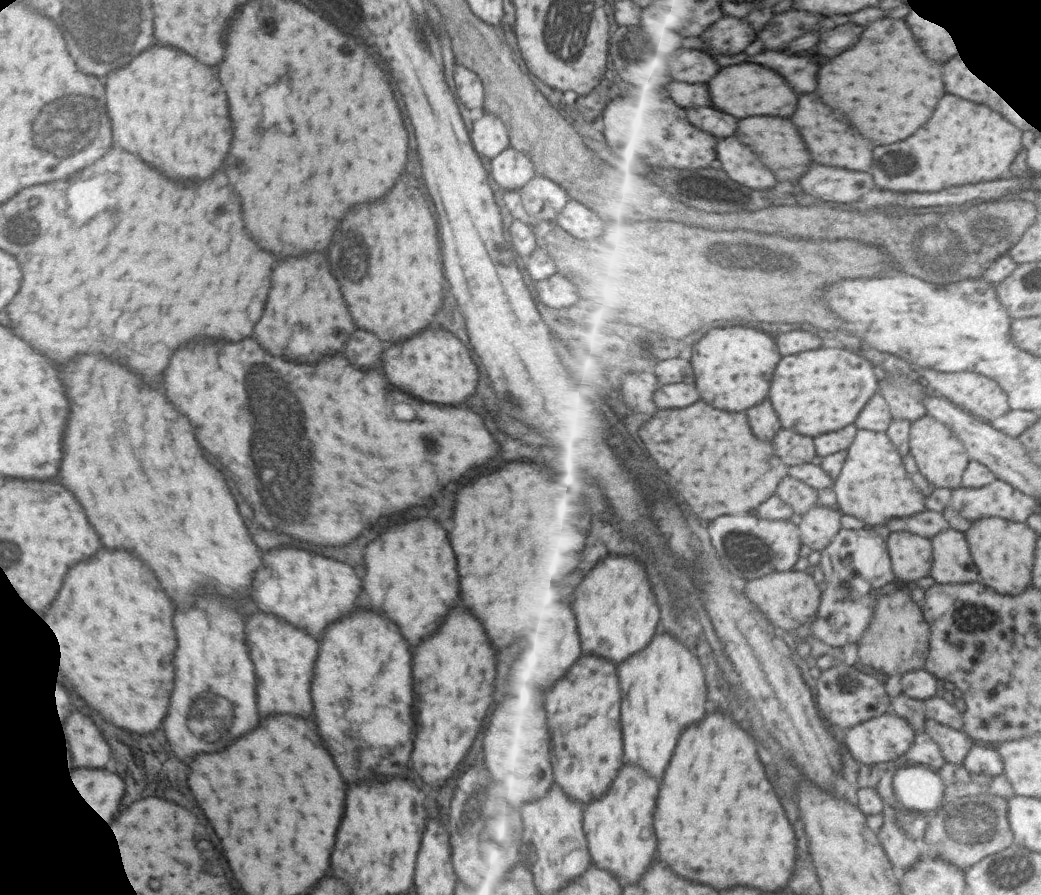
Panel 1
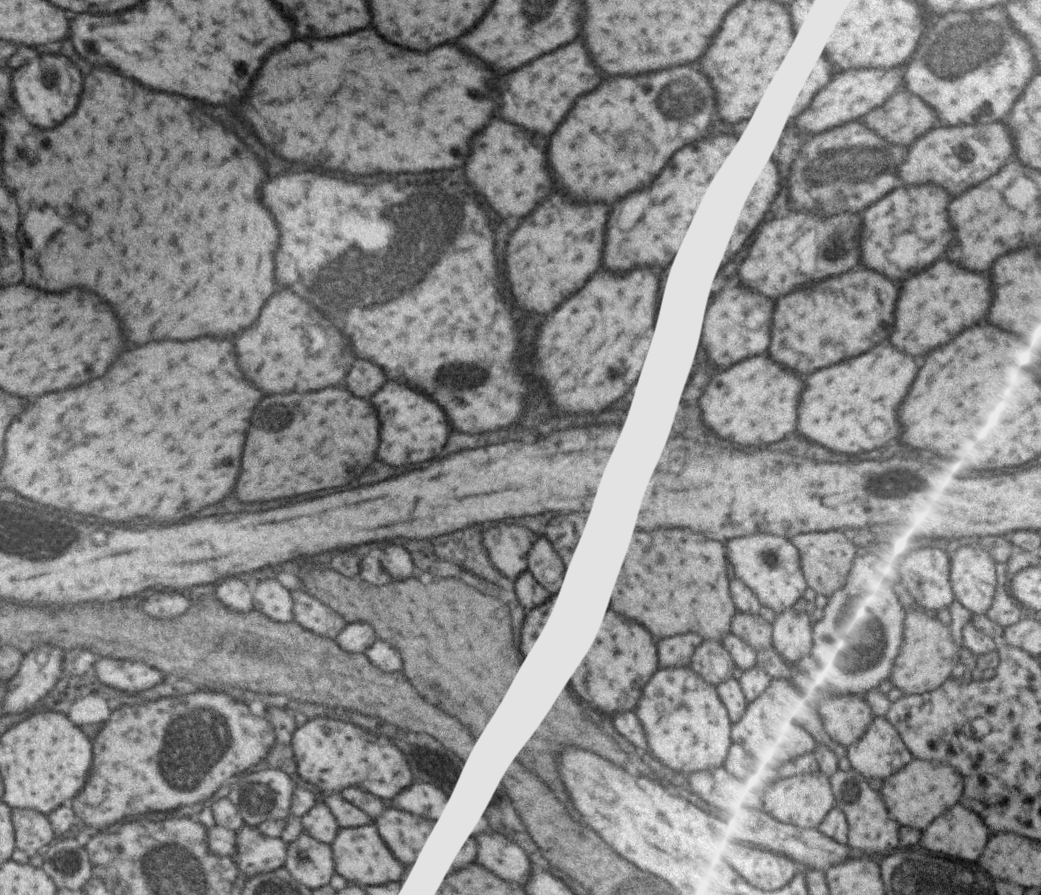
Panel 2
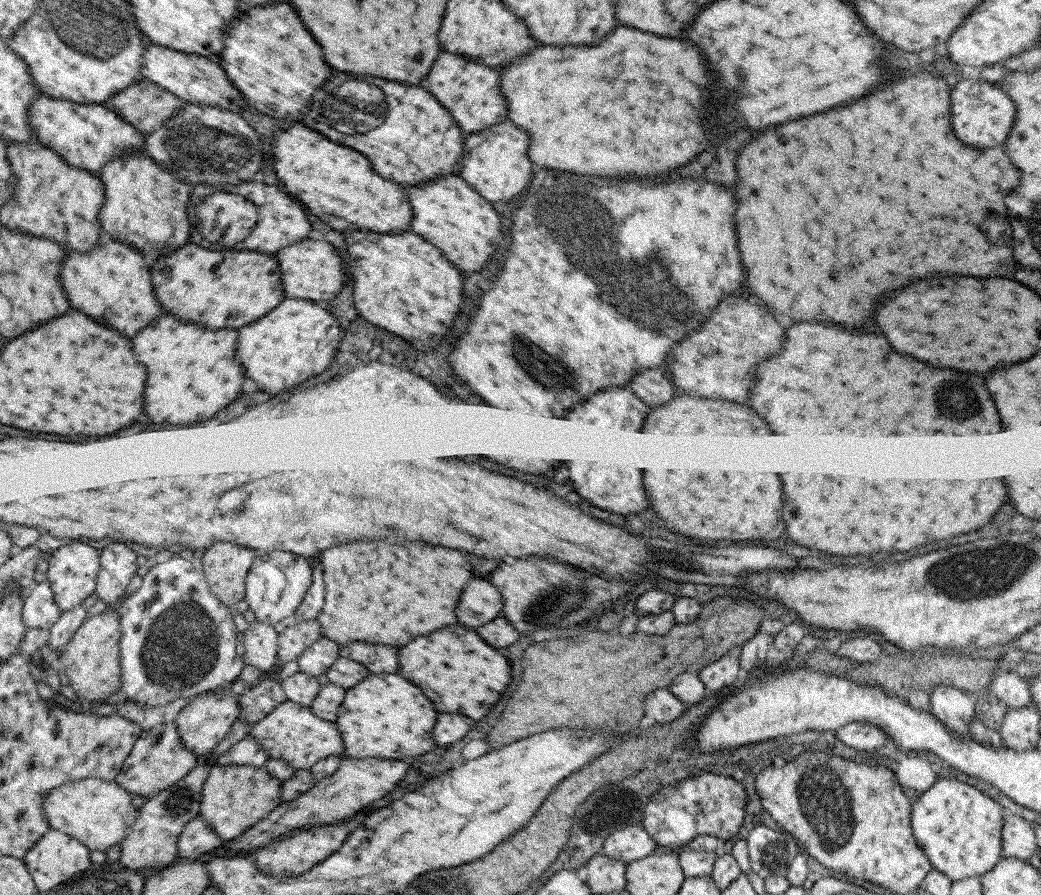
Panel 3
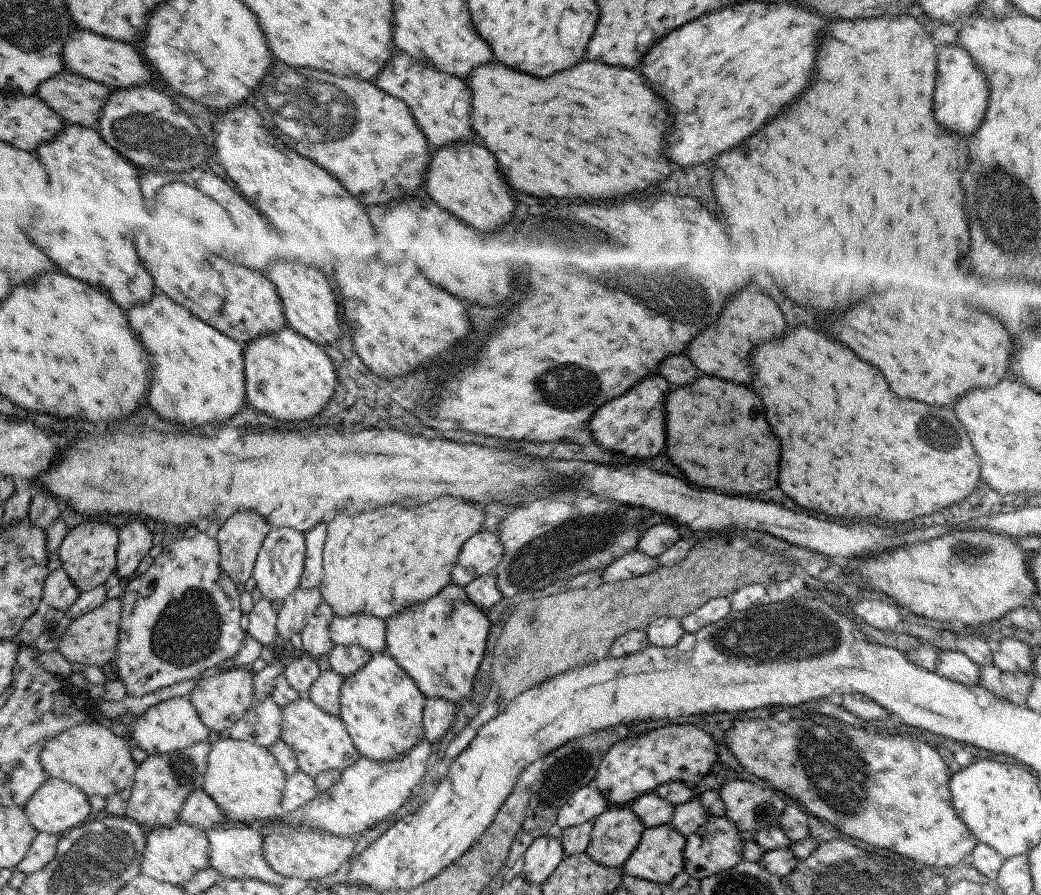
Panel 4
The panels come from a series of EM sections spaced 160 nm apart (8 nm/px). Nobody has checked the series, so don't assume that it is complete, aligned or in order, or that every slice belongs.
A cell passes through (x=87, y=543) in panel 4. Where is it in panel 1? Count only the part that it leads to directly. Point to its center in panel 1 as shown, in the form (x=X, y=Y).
(x=875, y=739)

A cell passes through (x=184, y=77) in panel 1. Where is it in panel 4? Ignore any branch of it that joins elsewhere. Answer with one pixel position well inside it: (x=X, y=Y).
(x=927, y=352)

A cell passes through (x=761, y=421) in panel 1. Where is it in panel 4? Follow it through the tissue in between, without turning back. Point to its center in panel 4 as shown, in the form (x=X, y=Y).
(x=369, y=633)

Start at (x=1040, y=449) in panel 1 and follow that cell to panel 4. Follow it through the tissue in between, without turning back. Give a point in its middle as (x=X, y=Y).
(x=178, y=853)

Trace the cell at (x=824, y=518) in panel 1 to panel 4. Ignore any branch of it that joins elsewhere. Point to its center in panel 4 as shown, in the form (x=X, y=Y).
(x=262, y=626)

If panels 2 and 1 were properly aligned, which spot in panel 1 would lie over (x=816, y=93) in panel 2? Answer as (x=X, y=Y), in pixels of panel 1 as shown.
(x=419, y=888)

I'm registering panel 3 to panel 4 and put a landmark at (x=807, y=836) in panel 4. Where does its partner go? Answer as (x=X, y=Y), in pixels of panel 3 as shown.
(x=802, y=872)

